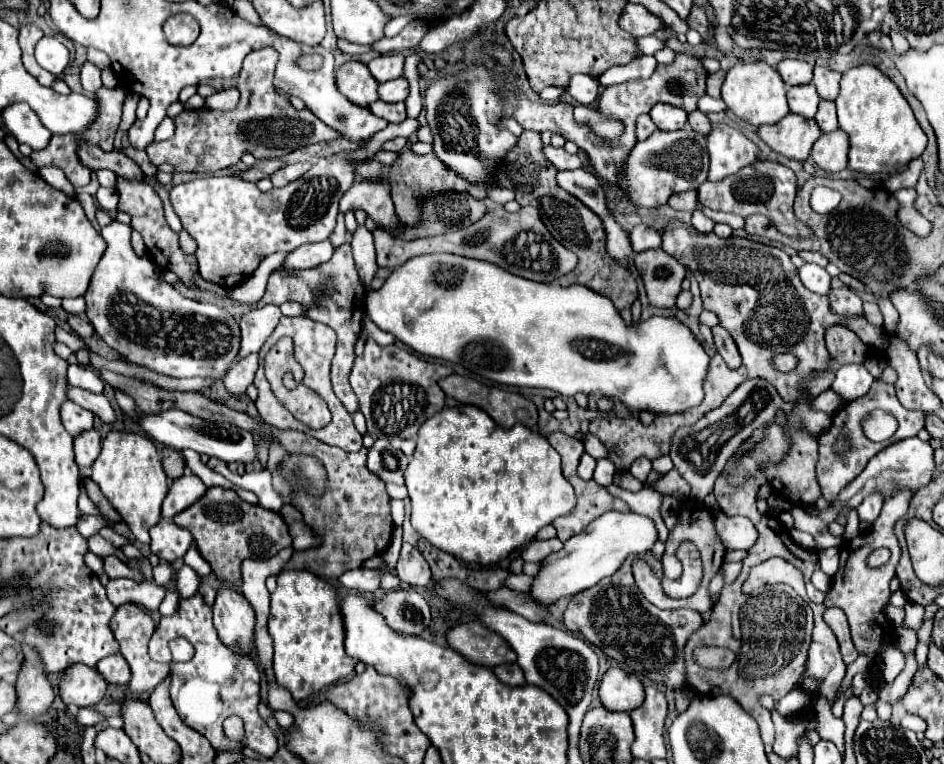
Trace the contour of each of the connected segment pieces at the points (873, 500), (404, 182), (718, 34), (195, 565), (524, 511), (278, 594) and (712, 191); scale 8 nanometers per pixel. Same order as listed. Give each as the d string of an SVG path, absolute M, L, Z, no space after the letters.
M871 494L867 496L859 506L857 506L857 512L859 512L859 520L861 522L867 522L867 524L873 524L881 512L881 506L883 506L883 496L881 494Z
M401 152L399 158L395 160L395 164L391 166L391 178L393 178L393 184L391 184L391 196L393 196L393 204L395 204L395 210L397 210L397 216L403 224L411 226L419 220L419 210L415 208L417 204L413 204L413 200L417 198L423 198L423 196L431 196L431 194L439 194L439 192L451 192L451 190L463 190L463 192L469 192L471 196L475 194L475 198L483 200L485 194L487 194L487 186L483 184L471 184L471 182L465 182L459 174L455 174L451 168L447 168L441 160L437 160L437 156L431 152L431 154L425 154L425 156L419 156L419 154L413 154L413 152Z
M715 26L715 44L717 44L717 48L719 48L723 54L729 52L729 50L733 50L735 42L733 42L733 38L729 36L729 32L725 30L725 26Z
M194 545L188 549L183 560L185 564L189 565L197 572L200 578L208 576L212 572L209 563L204 560Z
M469 404L443 408L419 428L417 448L405 470L405 486L411 498L413 528L435 548L463 562L479 564L503 560L509 552L535 538L543 526L569 514L575 506L573 486L561 474L561 458L545 436L523 424L503 430L487 412Z
M285 570L277 576L277 590L271 594L269 634L275 648L275 678L297 702L353 674L357 660L345 654L345 624L337 588L309 570Z
M757 160L755 164L739 170L733 176L727 176L721 182L705 182L699 190L699 200L703 206L711 210L721 210L721 212L733 212L739 216L749 216L749 214L765 214L769 220L777 218L779 214L785 214L793 210L793 200L797 192L797 182L793 170L779 162L761 162Z

